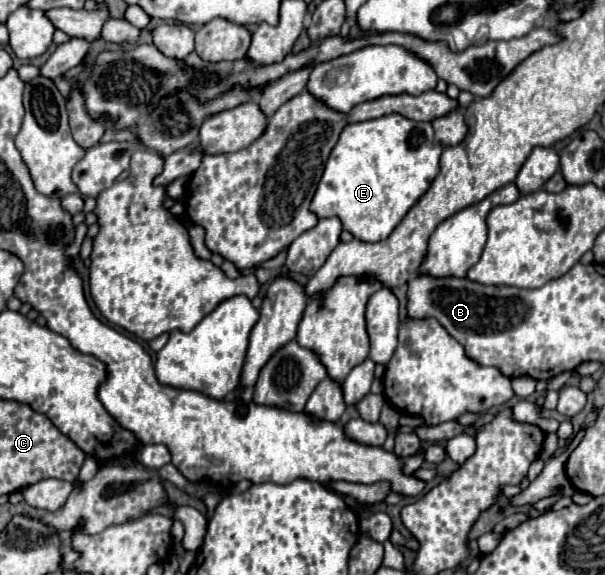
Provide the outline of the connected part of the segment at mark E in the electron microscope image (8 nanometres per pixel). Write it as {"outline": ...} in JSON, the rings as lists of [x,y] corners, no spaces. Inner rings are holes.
{"outline":[[[383,116],[379,120],[347,124],[325,164],[325,172],[311,200],[311,212],[317,218],[337,216],[343,228],[351,232],[357,240],[381,242],[395,230],[395,226],[403,220],[409,208],[429,190],[433,178],[439,172],[441,152],[443,146],[435,142],[433,126],[429,122],[415,122],[403,116]]]}

